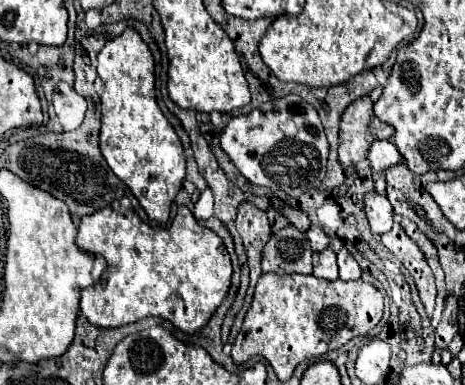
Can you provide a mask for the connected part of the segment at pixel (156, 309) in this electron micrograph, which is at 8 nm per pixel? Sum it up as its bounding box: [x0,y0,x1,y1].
[77,200,231,334]

